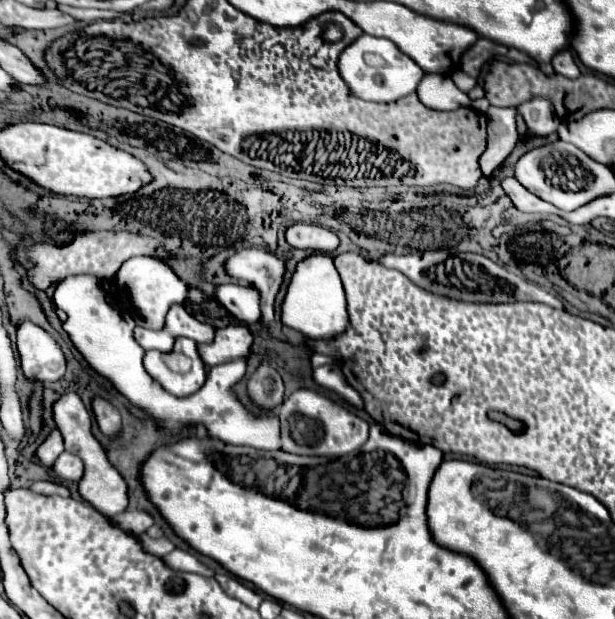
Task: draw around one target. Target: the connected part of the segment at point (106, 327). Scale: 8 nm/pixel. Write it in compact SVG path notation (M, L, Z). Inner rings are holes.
M77 274L61 280L53 294L57 308L67 312L67 322L63 328L71 336L77 350L85 356L93 370L109 378L113 386L135 406L143 408L149 416L159 420L167 430L179 430L187 422L203 422L207 432L229 444L253 446L257 450L281 450L281 428L279 416L265 412L261 416L249 412L233 392L233 386L245 376L245 360L227 362L225 366L215 366L207 372L205 386L191 394L189 398L173 398L167 394L159 382L155 382L143 368L143 348L133 340L133 318L101 288L101 282L89 274Z

